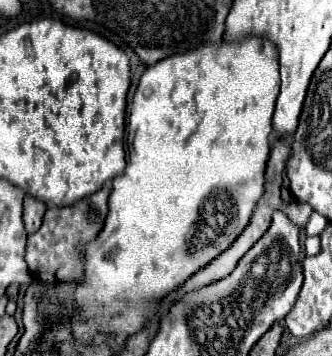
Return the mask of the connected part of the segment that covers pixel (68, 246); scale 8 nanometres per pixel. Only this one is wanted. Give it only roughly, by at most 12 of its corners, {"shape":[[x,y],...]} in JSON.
{"shape":[[111,187],[47,207],[29,235],[33,279],[83,279],[83,251],[103,229]]}

